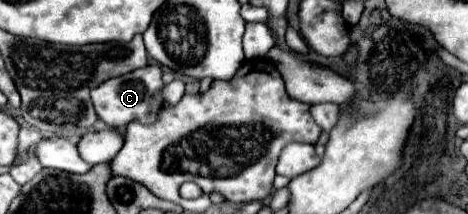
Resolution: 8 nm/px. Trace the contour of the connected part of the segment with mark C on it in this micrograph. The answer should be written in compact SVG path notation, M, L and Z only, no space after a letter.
M144 66L120 78L102 82L98 88L92 90L92 102L98 118L102 118L108 124L108 128L126 128L128 122L134 120L140 120L142 124L152 124L154 118L160 114L160 108L164 108L162 90L164 82L160 66Z

